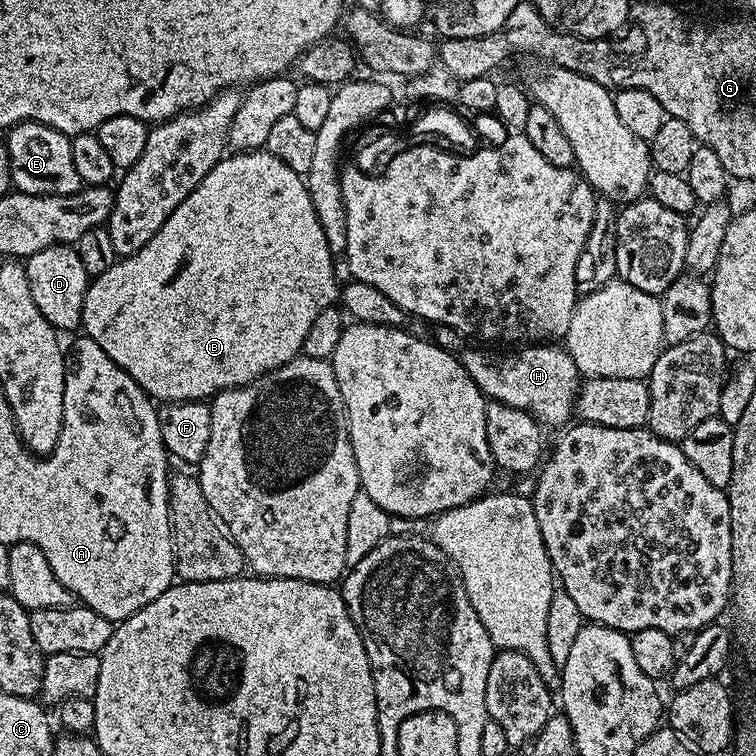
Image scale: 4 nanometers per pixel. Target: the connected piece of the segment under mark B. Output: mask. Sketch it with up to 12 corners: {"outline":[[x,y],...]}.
{"outline":[[225,155],[95,277],[156,402],[301,355],[338,296],[304,177]]}

